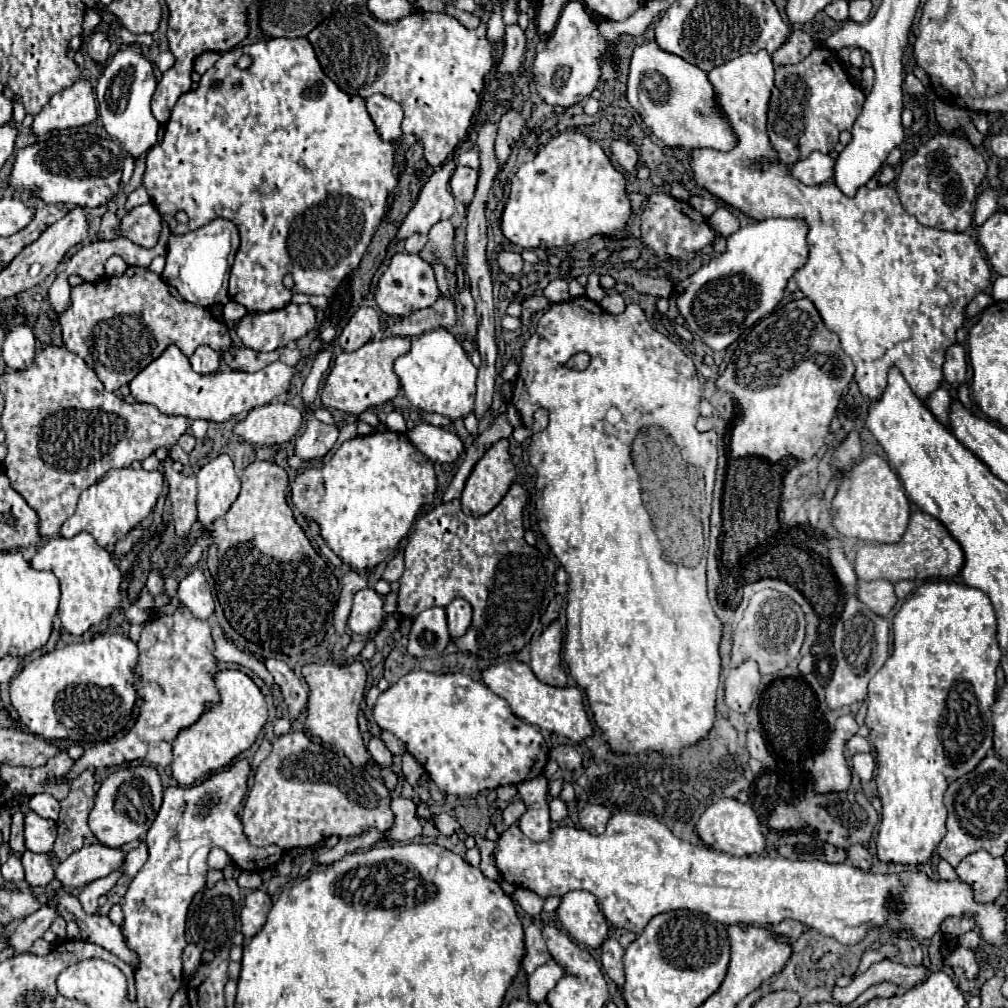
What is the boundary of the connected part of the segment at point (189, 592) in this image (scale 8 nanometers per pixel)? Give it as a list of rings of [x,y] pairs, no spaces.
[[[199,567],[191,569],[179,583],[179,601],[197,617],[197,619],[209,619],[215,611],[211,589],[207,585],[207,579]]]

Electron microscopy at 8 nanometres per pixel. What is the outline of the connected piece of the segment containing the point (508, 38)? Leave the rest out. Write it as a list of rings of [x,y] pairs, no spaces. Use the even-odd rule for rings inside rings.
[[[517,23],[507,25],[505,27],[505,51],[503,51],[503,57],[501,57],[501,63],[499,63],[497,71],[505,73],[505,75],[515,73],[519,69],[519,65],[521,65],[523,49],[525,49],[523,29]]]

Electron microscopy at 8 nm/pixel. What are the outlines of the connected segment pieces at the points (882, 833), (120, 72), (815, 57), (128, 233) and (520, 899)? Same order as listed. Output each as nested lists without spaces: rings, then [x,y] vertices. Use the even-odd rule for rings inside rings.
[[[929,581],[923,583],[899,609],[893,621],[893,655],[887,659],[883,669],[871,679],[869,683],[869,697],[867,697],[867,715],[865,715],[865,725],[869,727],[869,741],[875,747],[875,761],[877,761],[877,771],[875,771],[875,781],[881,797],[881,823],[877,831],[877,857],[879,861],[891,861],[899,865],[925,865],[931,861],[937,845],[941,843],[945,835],[945,805],[943,805],[943,795],[947,787],[971,773],[989,753],[993,747],[993,729],[991,729],[991,703],[995,701],[995,691],[997,691],[997,665],[1001,659],[999,643],[997,643],[997,623],[995,623],[995,611],[991,607],[989,597],[973,587],[967,587],[963,583],[953,583],[953,581]]]
[[[127,45],[125,49],[115,53],[109,67],[105,67],[97,83],[95,93],[105,131],[121,143],[127,155],[135,159],[141,153],[149,151],[157,141],[159,121],[151,113],[151,97],[155,93],[155,87],[157,87],[155,69],[153,63],[145,57],[141,45]]]
[[[817,47],[797,65],[775,67],[775,91],[769,101],[767,133],[777,161],[789,167],[813,151],[831,153],[835,141],[839,141],[839,133],[853,127],[863,103],[863,91],[851,83],[837,55],[825,47]]]
[[[153,203],[139,205],[121,219],[123,237],[141,247],[155,247],[161,233],[161,215]]]
[[[519,887],[512,896],[522,909],[533,917],[542,913],[544,900],[535,892]]]

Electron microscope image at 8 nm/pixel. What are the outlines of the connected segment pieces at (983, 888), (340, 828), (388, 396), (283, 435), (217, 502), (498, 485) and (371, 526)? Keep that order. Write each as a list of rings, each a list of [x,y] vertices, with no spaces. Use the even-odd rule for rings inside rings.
[[[987,851],[967,855],[957,867],[959,879],[973,889],[977,903],[993,903],[1007,887],[1007,865],[1003,857],[991,857]]]
[[[289,731],[273,743],[269,757],[255,771],[253,787],[247,793],[243,805],[243,827],[249,843],[255,847],[279,845],[285,851],[295,847],[307,849],[307,847],[315,847],[317,843],[321,843],[331,835],[351,837],[351,835],[361,835],[371,827],[379,831],[391,829],[393,813],[389,809],[389,803],[391,803],[389,789],[383,783],[379,783],[375,777],[371,777],[367,771],[353,767],[347,757],[341,757],[333,751],[329,753],[325,747],[307,739],[303,731]]]
[[[389,337],[383,341],[369,341],[353,353],[339,353],[321,389],[323,407],[333,407],[349,415],[359,415],[369,407],[377,407],[391,401],[399,391],[399,379],[393,371],[393,361],[405,351],[409,351],[409,343],[411,341],[403,337]]]
[[[267,403],[255,407],[233,429],[235,435],[249,443],[281,445],[287,443],[301,427],[303,413],[285,403]]]
[[[219,455],[205,463],[197,473],[197,521],[201,529],[223,517],[239,495],[241,481],[229,455]]]
[[[497,441],[473,467],[461,493],[465,515],[487,515],[515,481],[515,467],[509,455],[509,441]]]
[[[373,431],[345,441],[323,467],[311,467],[291,483],[291,501],[307,519],[317,521],[329,549],[353,569],[371,569],[393,557],[423,505],[433,501],[437,473],[405,433]]]

